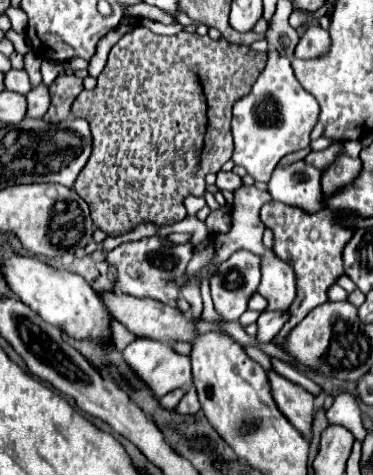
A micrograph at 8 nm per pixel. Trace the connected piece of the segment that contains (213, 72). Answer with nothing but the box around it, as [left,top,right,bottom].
[42,26,266,236]

